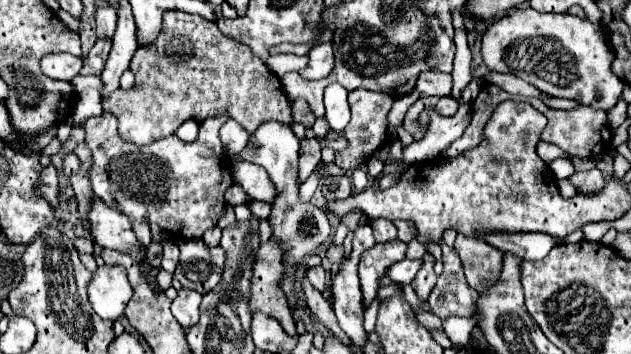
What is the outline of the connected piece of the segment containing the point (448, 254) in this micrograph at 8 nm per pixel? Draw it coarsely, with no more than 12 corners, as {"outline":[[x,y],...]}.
{"outline":[[441,242],[445,270],[429,312],[473,316],[479,294],[467,284],[461,258]]}

